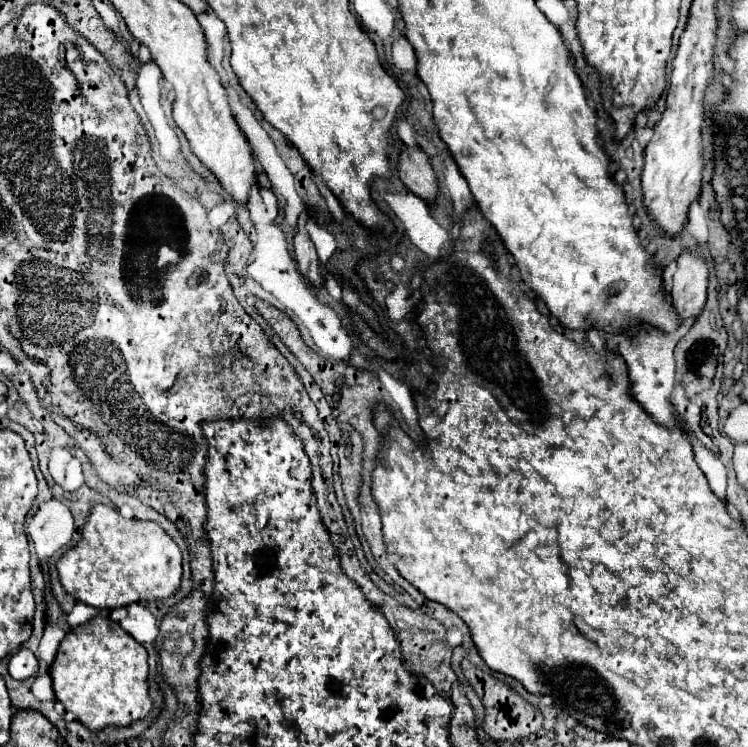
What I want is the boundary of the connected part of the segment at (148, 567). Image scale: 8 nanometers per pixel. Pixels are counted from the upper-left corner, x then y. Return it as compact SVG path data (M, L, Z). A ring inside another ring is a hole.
M96 504L82 528L82 540L56 564L62 588L94 608L120 608L140 600L172 596L182 578L182 554L156 522L126 520L112 506Z

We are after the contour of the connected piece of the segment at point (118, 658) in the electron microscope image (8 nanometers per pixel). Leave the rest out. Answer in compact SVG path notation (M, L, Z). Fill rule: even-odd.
M96 614L84 626L68 630L56 652L50 676L56 698L90 730L128 726L152 710L146 682L148 652L108 614Z

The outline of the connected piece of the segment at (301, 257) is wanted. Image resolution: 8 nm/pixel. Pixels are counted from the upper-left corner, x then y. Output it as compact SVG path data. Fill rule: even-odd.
M304 206L300 218L298 218L298 232L294 236L294 248L296 248L296 262L298 262L298 268L300 272L306 276L308 282L312 282L314 286L320 286L322 284L322 276L318 272L318 254L316 254L316 248L308 236L308 230L306 230L306 222L310 218L310 212L308 208Z

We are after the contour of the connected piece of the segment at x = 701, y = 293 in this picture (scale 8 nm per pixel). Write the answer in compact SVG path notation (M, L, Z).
M682 252L678 258L678 270L674 274L672 304L680 322L698 318L706 304L708 268L696 252Z

